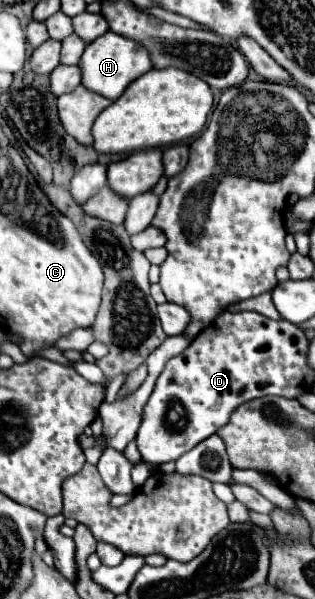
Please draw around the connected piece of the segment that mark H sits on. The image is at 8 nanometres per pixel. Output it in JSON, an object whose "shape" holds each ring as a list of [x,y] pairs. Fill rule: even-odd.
{"shape":[[[107,32],[87,44],[79,60],[79,68],[81,68],[81,84],[87,86],[87,90],[103,94],[109,100],[117,100],[135,78],[151,70],[151,60],[147,50],[143,50],[143,46],[139,46],[137,42],[123,38],[115,32]]]}

